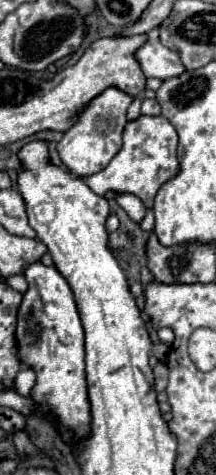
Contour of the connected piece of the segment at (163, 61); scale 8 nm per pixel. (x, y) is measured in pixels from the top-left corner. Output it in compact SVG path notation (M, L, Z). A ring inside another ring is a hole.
M157 29L147 33L147 41L135 51L135 59L147 77L171 79L185 71L179 55L167 49L165 45L161 45Z

